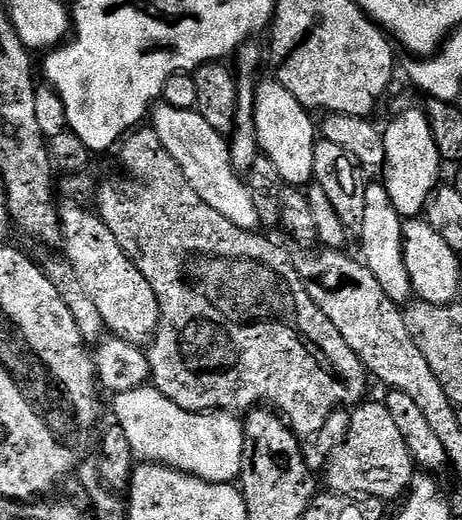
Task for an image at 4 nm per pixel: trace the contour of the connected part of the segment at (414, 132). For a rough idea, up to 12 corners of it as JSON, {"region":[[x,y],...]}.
{"region":[[427,111],[383,129],[382,183],[401,218],[436,191],[442,161]]}

